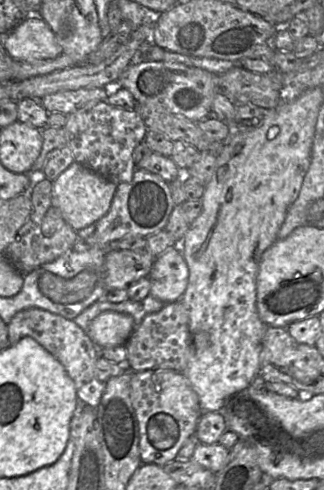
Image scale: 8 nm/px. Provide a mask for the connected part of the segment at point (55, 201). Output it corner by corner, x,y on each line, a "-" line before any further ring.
74,161
53,181
52,204
59,209
62,218
77,232
97,223
107,214
117,185
117,183

